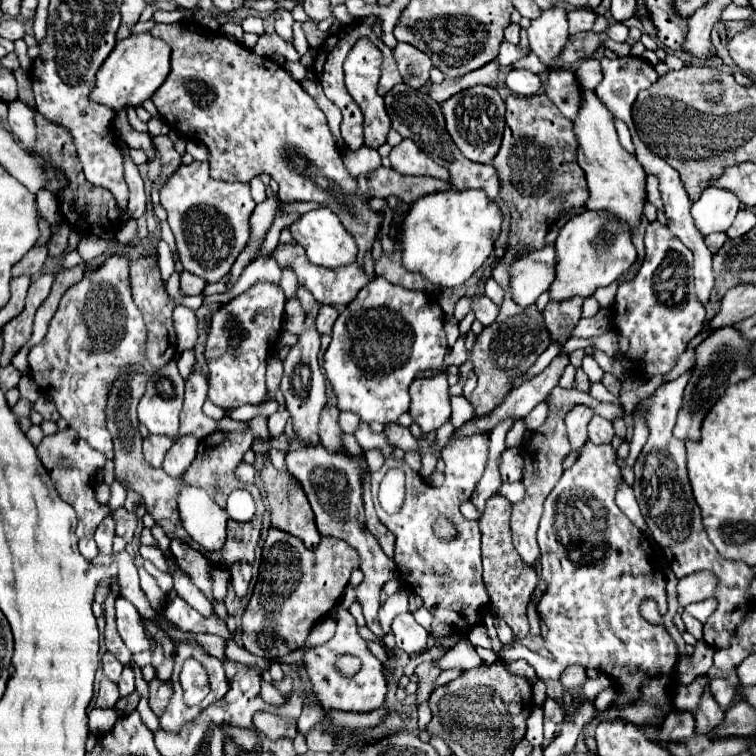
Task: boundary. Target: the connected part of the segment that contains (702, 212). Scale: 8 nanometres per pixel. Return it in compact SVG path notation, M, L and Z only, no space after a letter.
M706 188L702 196L692 202L692 218L696 224L696 230L702 236L708 236L712 232L726 232L740 208L740 200L734 194L728 194L728 190L716 190Z

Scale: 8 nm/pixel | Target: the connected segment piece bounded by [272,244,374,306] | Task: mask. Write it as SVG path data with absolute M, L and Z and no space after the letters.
M282 244L282 246L278 246L278 248L274 250L272 256L276 258L276 262L278 262L282 268L284 268L284 266L292 266L294 272L296 272L296 276L298 276L298 282L304 284L304 286L314 294L314 298L316 298L318 302L322 302L322 304L332 304L332 306L342 304L342 306L346 306L346 304L350 304L350 302L356 298L356 294L358 294L368 282L374 280L374 276L368 276L368 274L364 272L364 268L362 268L362 266L356 266L356 264L352 264L352 266L340 266L338 270L328 270L328 268L324 268L324 266L316 266L316 264L312 264L312 262L306 258L306 252L304 252L298 244Z

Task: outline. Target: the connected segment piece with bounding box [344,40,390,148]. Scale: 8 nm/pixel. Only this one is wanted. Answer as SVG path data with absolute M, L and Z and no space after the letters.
M360 40L348 54L346 64L344 64L344 72L346 72L346 88L350 92L350 96L354 98L354 102L360 106L362 114L364 114L364 144L370 148L378 148L386 142L386 134L390 130L390 118L386 114L384 108L384 98L378 96L376 88L378 88L378 78L380 78L380 62L382 62L382 54L376 46L372 46L368 40Z

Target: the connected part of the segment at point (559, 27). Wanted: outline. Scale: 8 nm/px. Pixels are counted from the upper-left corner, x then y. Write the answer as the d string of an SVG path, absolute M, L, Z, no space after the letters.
M560 4L542 10L542 14L534 18L528 28L530 50L540 58L542 64L548 64L552 62L552 58L560 56L566 40L568 40L568 20L566 8Z

